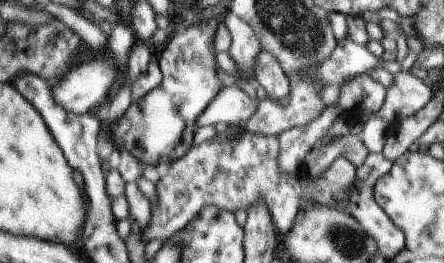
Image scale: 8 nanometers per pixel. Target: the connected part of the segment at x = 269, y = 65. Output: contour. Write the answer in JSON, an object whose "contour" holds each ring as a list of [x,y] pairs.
{"contour":[[[261,50],[261,54],[257,56],[259,58],[255,62],[255,81],[264,87],[266,96],[271,101],[279,102],[291,95],[290,78],[275,55],[267,50]]]}

